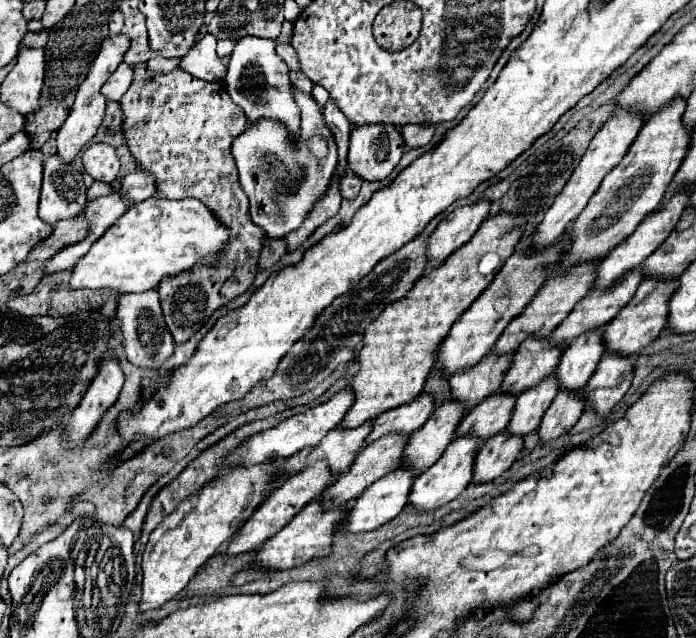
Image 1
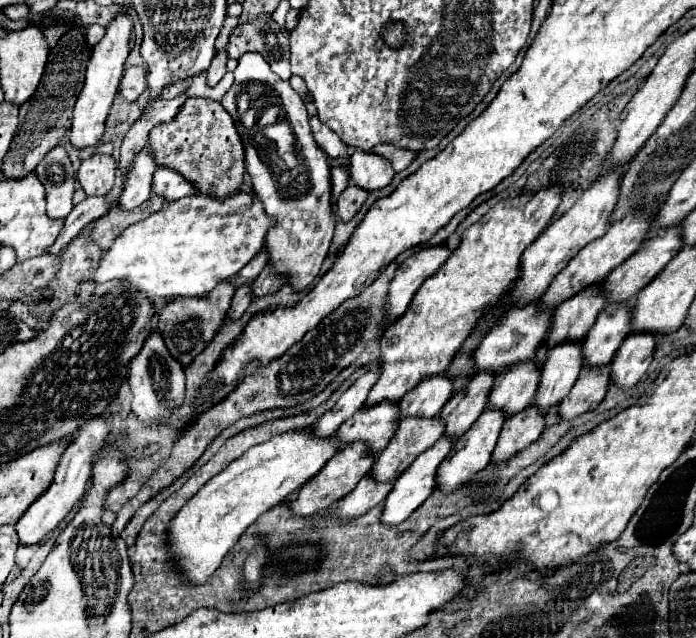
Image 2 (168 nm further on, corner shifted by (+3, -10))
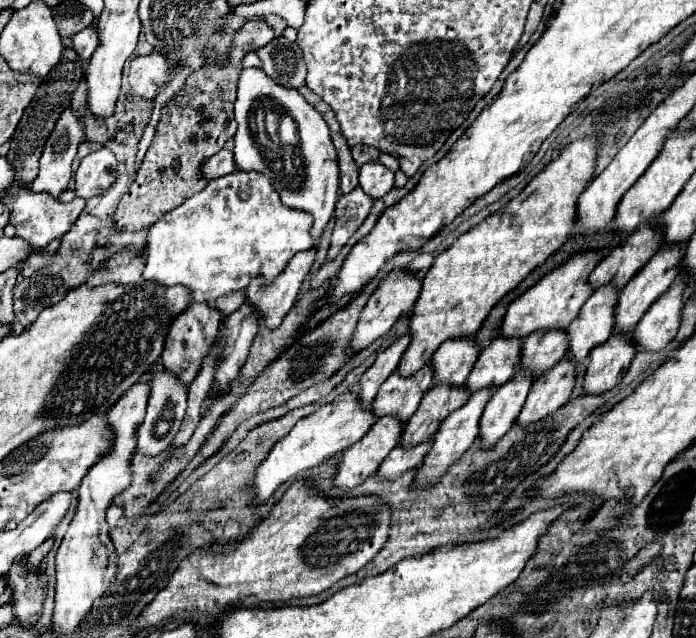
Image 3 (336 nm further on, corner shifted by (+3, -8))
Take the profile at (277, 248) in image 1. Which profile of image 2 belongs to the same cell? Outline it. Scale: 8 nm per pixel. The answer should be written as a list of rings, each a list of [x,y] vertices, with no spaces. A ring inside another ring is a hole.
[[[245,283],[237,289],[235,297],[233,297],[233,303],[231,303],[231,309],[229,309],[229,315],[227,317],[239,317],[251,303],[251,297],[253,297],[253,289],[251,289],[251,283]]]

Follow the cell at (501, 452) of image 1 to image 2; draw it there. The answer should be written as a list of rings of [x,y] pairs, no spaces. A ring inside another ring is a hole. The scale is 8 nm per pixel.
[[[527,407],[525,411],[521,411],[521,415],[513,415],[513,419],[507,419],[499,433],[491,463],[505,463],[519,451],[529,447],[529,443],[537,441],[543,433],[543,425],[543,415],[533,415],[533,407]]]

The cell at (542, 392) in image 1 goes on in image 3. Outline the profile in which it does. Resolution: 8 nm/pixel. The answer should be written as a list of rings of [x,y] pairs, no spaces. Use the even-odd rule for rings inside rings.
[[[603,285],[587,299],[579,315],[571,321],[567,329],[569,335],[567,357],[573,363],[579,365],[595,345],[603,343],[613,333],[617,301],[619,289],[613,285]]]

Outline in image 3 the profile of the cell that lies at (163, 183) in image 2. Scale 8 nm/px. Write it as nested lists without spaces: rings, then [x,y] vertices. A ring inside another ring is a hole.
[[[223,147],[217,155],[213,155],[205,165],[203,165],[203,177],[205,179],[217,179],[223,177],[225,173],[233,173],[237,169],[235,165],[235,155],[231,149]]]

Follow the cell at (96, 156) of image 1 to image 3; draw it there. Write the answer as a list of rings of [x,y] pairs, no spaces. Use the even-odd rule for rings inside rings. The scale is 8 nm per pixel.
[[[103,147],[91,155],[87,155],[79,169],[75,171],[75,195],[89,199],[105,193],[117,177],[117,159],[115,155]]]

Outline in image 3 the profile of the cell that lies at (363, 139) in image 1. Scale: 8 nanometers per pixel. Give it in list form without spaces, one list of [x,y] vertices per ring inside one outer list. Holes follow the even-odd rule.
[[[377,163],[363,165],[359,171],[359,185],[369,197],[381,199],[393,189],[393,171]]]

